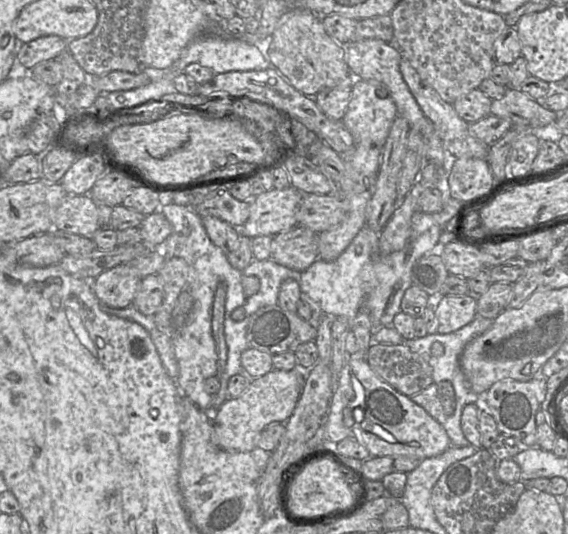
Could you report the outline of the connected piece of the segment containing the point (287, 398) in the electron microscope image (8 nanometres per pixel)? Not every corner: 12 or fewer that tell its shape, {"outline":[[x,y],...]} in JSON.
{"outline":[[273,369],[212,412],[215,444],[258,451],[292,415],[305,372]]}

